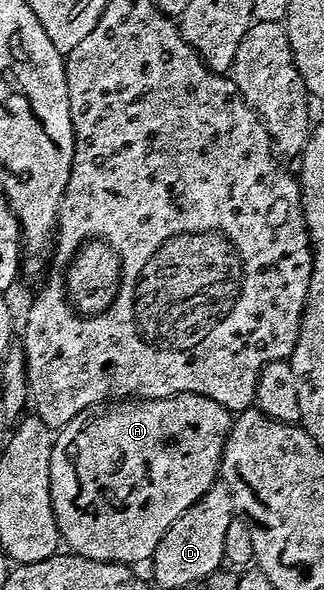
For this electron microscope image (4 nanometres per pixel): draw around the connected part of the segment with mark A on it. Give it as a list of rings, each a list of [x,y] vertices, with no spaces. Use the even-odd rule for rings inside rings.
[[[167,396],[164,400],[141,400],[139,398],[121,398],[115,402],[105,402],[102,404],[92,404],[86,410],[82,410],[65,428],[59,429],[55,433],[52,442],[52,453],[50,454],[50,494],[52,495],[52,505],[56,515],[56,525],[60,531],[63,543],[69,544],[71,551],[78,556],[85,556],[91,560],[110,560],[118,564],[136,566],[139,560],[151,561],[154,550],[158,542],[162,542],[162,534],[174,526],[174,522],[210,486],[217,483],[220,474],[220,459],[224,443],[228,437],[228,431],[232,428],[233,413],[227,408],[223,408],[218,402],[214,402],[205,396]]]

